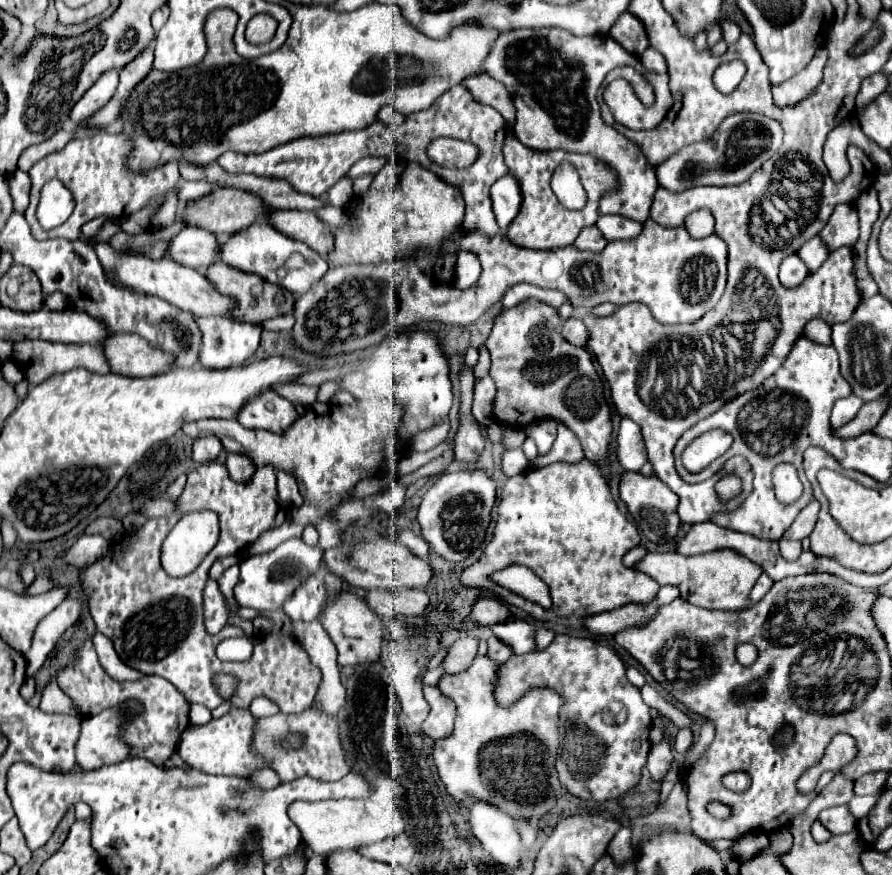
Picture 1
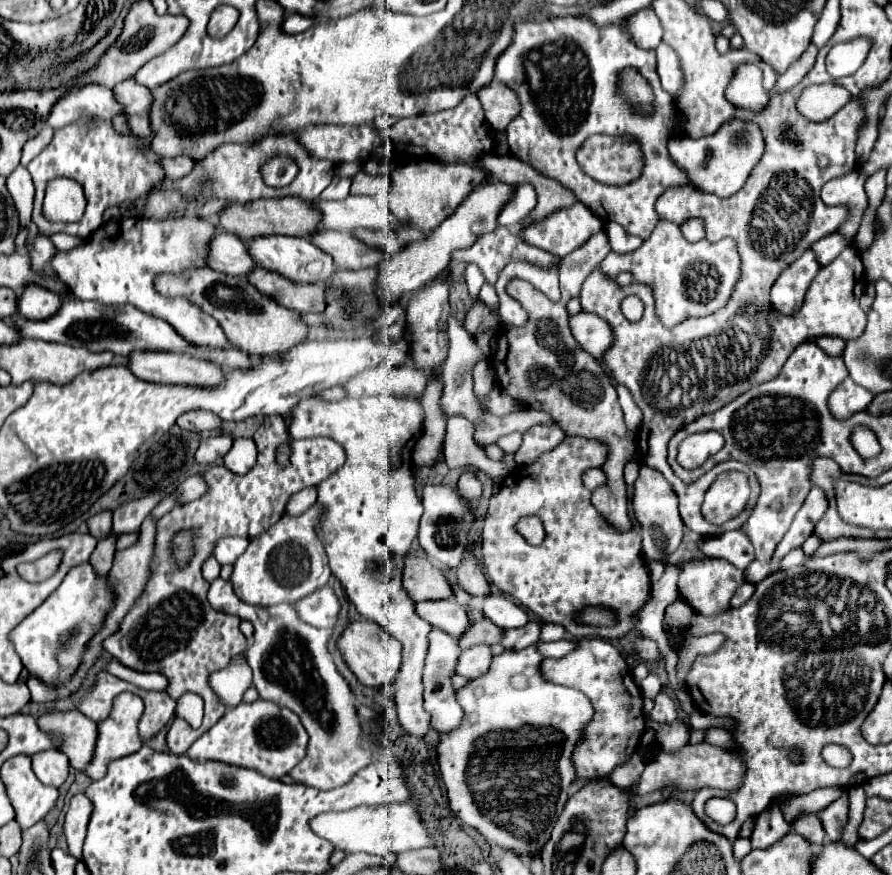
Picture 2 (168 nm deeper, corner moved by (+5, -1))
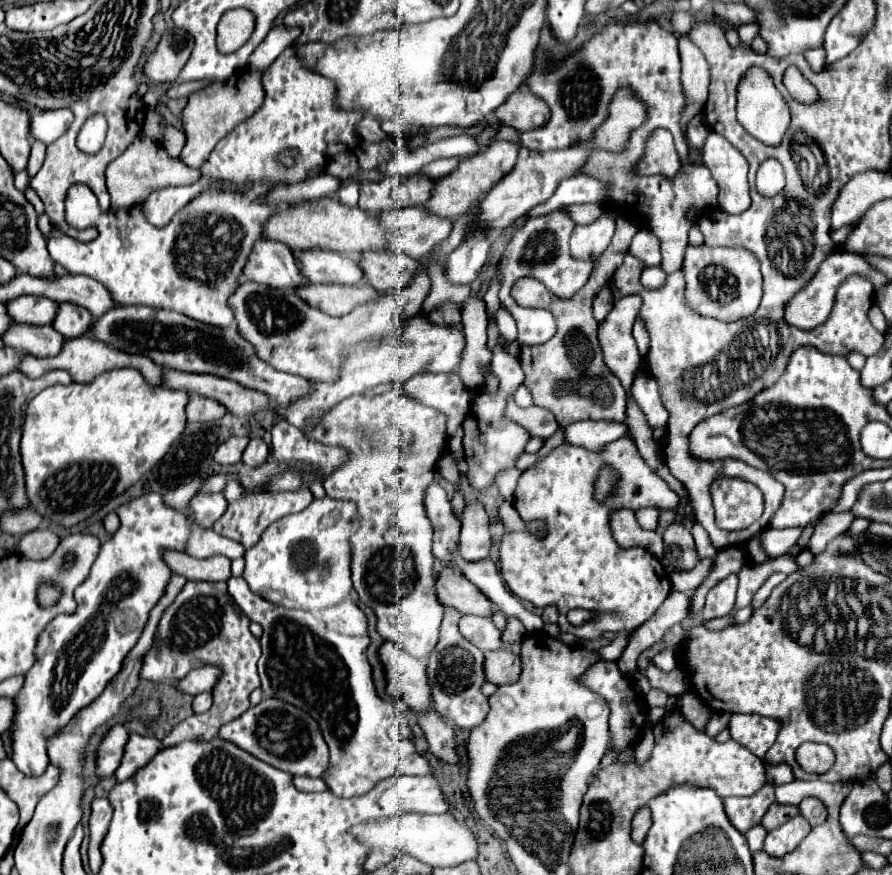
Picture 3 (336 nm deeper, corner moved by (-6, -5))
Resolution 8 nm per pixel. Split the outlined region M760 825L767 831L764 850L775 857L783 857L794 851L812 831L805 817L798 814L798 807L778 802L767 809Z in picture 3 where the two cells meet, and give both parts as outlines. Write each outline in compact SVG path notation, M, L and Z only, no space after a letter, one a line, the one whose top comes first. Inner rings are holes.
M775 802L765 812L760 825L769 832L785 824L790 817L794 817L797 814L798 807Z
M801 814L790 817L785 824L767 832L764 850L768 855L783 857L794 851L803 838L812 831L808 821Z

